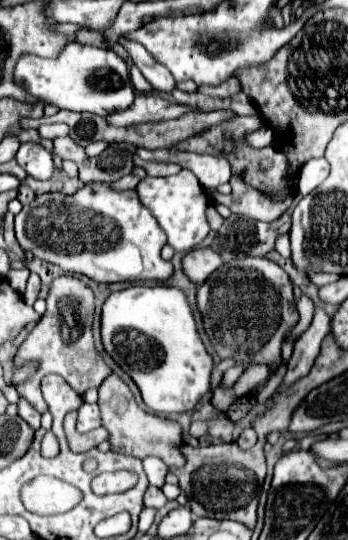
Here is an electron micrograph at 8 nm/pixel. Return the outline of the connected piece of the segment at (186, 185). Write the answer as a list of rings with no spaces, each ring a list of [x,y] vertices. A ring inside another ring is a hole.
[[[181,170],[175,176],[167,176],[167,178],[145,176],[137,184],[135,192],[137,192],[141,204],[145,204],[145,208],[149,208],[153,212],[155,220],[167,234],[167,242],[175,248],[175,252],[185,254],[185,252],[197,248],[197,244],[209,234],[209,224],[205,218],[209,200],[207,200],[207,196],[201,196],[203,190],[193,176],[185,178],[185,170]],[[185,192],[187,192],[187,196],[185,196]]]

